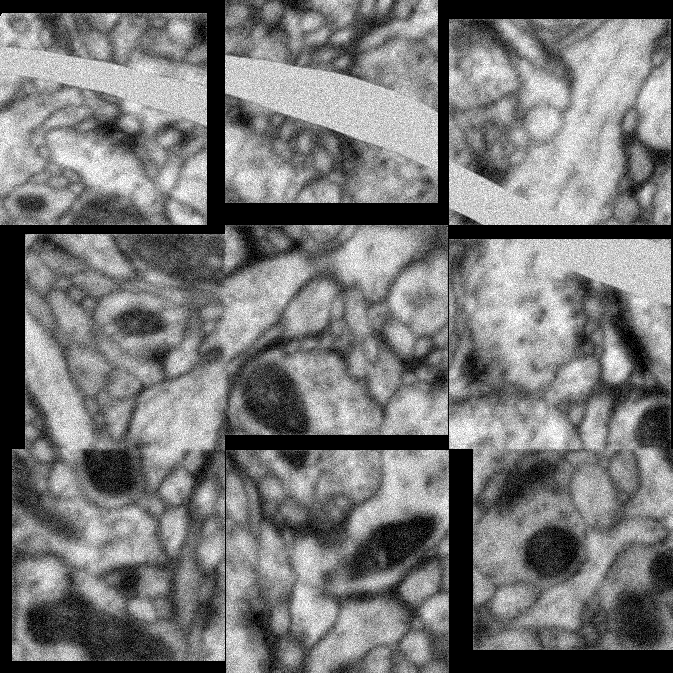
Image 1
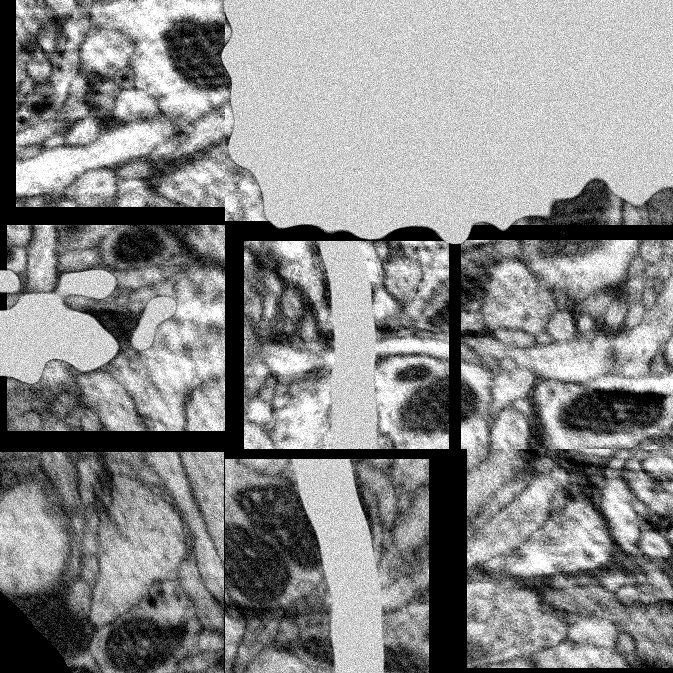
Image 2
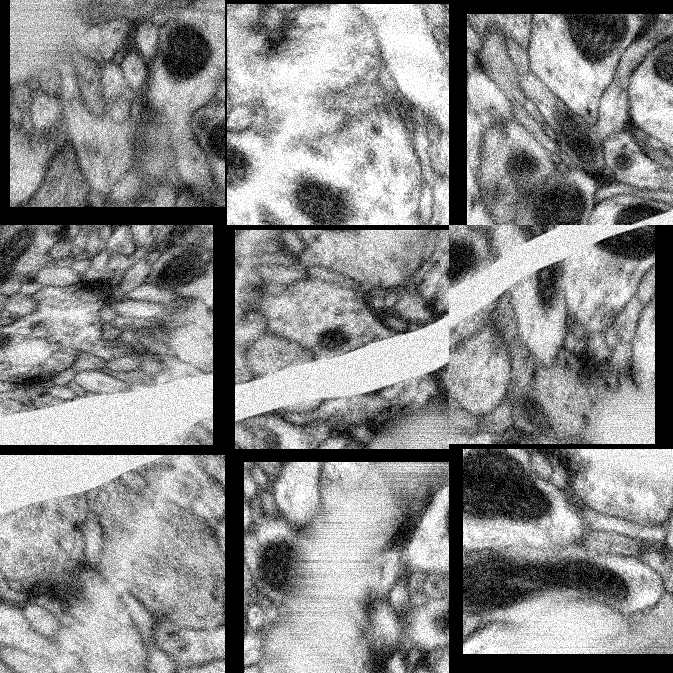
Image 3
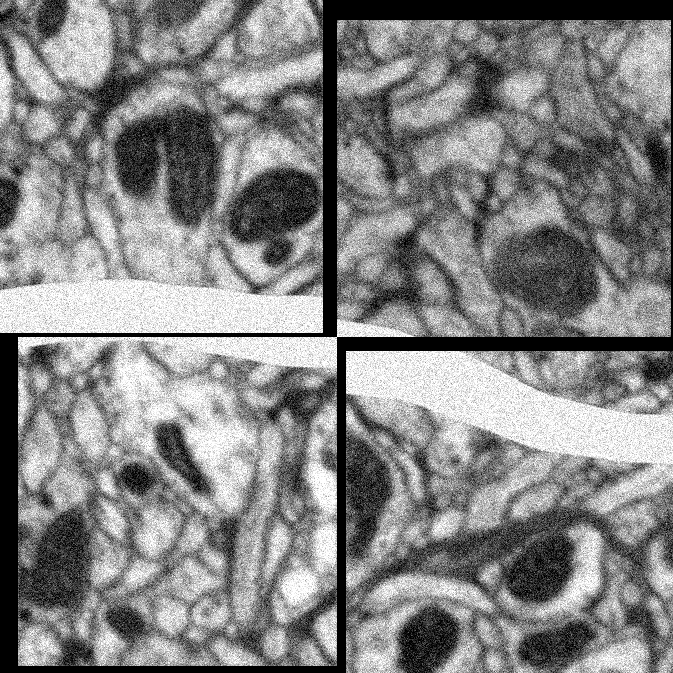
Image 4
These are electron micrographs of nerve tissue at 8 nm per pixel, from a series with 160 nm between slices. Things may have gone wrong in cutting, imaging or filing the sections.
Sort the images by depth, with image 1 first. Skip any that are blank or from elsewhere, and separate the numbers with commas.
1, 4, 2, 3

